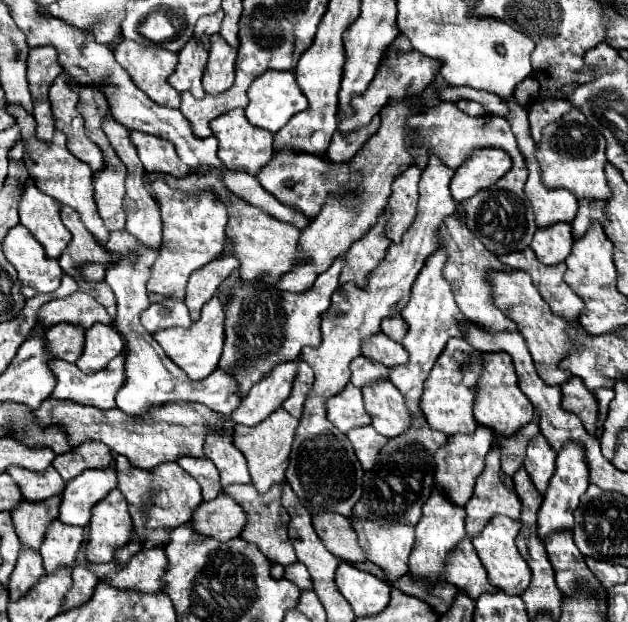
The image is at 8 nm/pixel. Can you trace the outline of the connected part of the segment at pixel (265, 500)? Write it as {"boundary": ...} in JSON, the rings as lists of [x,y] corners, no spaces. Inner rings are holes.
{"boundary":[[[228,485],[222,489],[224,495],[234,497],[234,501],[238,501],[238,505],[242,505],[244,513],[246,513],[246,525],[242,527],[240,537],[249,543],[256,543],[262,553],[264,553],[270,561],[288,566],[297,561],[297,557],[290,541],[288,541],[288,521],[290,515],[286,513],[286,509],[282,509],[280,505],[280,495],[282,495],[282,485],[272,485],[272,489],[264,495],[260,495],[252,485]]]}

